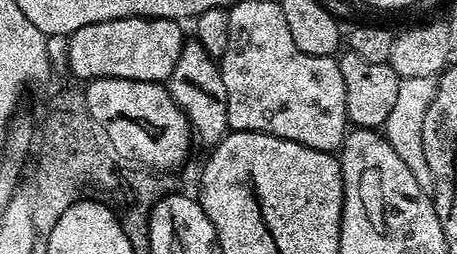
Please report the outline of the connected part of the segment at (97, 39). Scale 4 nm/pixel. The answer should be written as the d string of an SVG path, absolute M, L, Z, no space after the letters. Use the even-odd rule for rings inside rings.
M130 16L81 26L66 37L67 64L82 82L101 78L125 78L137 82L167 82L173 74L177 58L182 54L185 36L180 21Z

